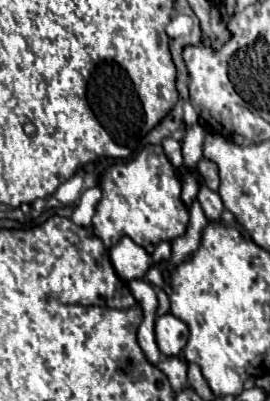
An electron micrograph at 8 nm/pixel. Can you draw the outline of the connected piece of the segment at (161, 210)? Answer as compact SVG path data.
M149 145L131 161L117 163L111 169L107 169L101 177L101 191L103 191L103 197L93 217L93 235L97 235L107 249L113 247L121 237L131 237L137 245L145 247L149 243L157 245L161 241L173 241L187 231L189 207L181 201L181 181L177 177L175 167L163 153L161 145Z

